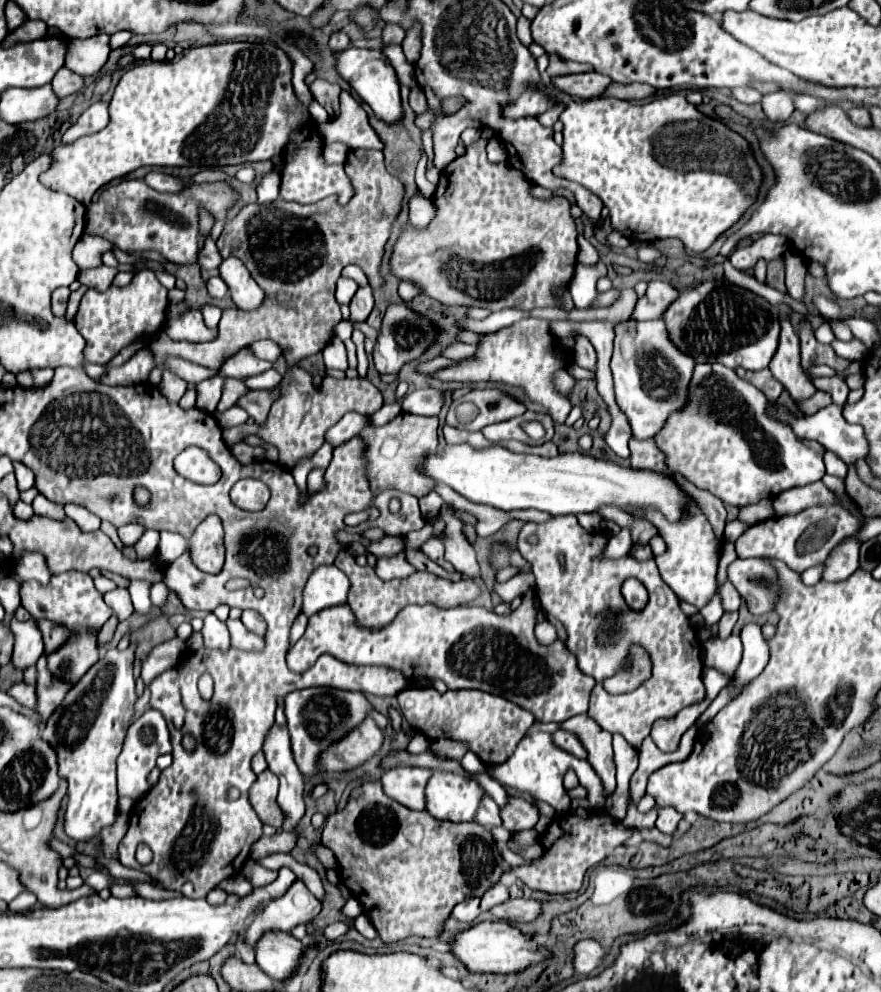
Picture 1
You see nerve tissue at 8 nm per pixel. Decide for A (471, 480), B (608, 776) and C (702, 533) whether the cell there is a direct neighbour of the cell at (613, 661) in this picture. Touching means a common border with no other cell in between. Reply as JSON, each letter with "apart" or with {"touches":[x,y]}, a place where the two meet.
{"A":{"touches":[566,514]},"B":{"touches":[599,724]},"C":{"touches":[665,582]}}

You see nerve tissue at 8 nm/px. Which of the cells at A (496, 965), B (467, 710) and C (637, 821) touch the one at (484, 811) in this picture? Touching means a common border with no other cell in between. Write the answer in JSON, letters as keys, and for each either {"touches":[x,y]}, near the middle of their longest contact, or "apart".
{"A":"apart","B":"apart","C":"apart"}

